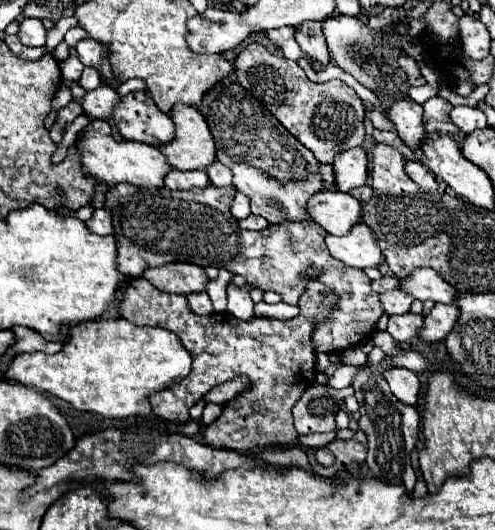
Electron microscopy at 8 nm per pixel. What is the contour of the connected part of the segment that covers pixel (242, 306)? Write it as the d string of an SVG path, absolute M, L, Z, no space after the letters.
M229 284L227 286L227 312L239 320L251 320L255 314L253 314L253 300L249 296L249 290Z

